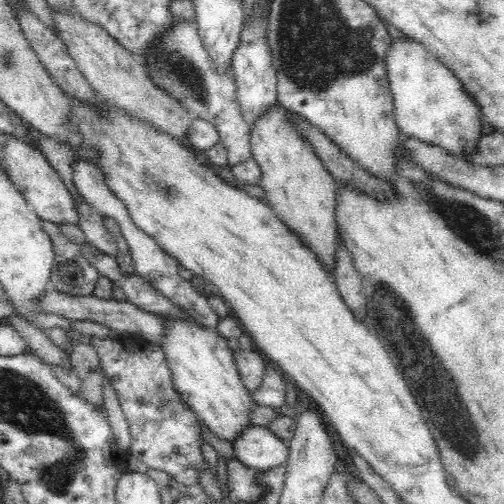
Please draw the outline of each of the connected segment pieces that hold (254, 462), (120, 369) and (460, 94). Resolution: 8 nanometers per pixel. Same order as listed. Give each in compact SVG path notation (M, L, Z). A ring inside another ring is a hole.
M250 425L231 442L234 456L258 472L282 466L289 455L289 445L266 426Z
M102 337L102 340L94 340L92 344L129 424L129 452L142 460L147 468L163 470L182 485L198 484L199 472L204 464L200 451L200 446L204 444L200 434L200 419L175 390L172 371L168 369L161 346L126 346L128 354L124 354L122 338L120 343L116 343L114 338Z
M410 38L392 40L386 63L396 124L402 136L445 148L453 155L476 152L482 136L482 111L452 70Z

